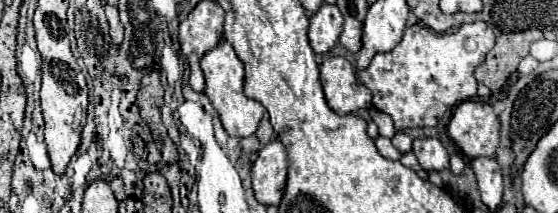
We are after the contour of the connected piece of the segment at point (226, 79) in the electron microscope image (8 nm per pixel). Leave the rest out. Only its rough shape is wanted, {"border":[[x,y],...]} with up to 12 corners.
{"border":[[222,40],[200,68],[230,136],[252,136],[266,108],[244,96],[244,68]]}

